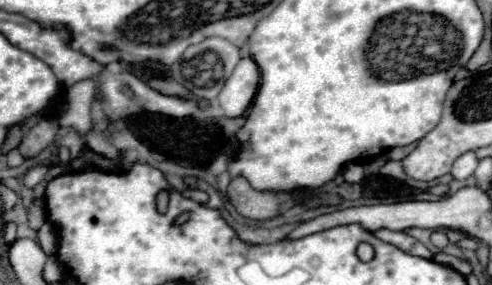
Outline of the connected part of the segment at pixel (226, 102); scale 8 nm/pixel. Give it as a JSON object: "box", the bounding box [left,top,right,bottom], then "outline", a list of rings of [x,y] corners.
{"box":[217,57,259,117],"outline":[[[251,57],[239,61],[227,83],[223,85],[217,101],[227,117],[241,117],[251,105],[259,87],[259,69]]]}

